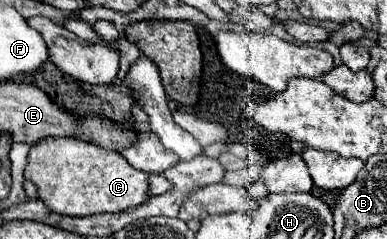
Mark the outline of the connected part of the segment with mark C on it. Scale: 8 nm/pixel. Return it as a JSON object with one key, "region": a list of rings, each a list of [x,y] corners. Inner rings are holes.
{"region":[[[49,137],[33,143],[23,175],[37,187],[37,197],[47,205],[47,209],[59,215],[87,217],[97,213],[123,213],[149,199],[149,173],[131,167],[121,153],[73,137]]]}

